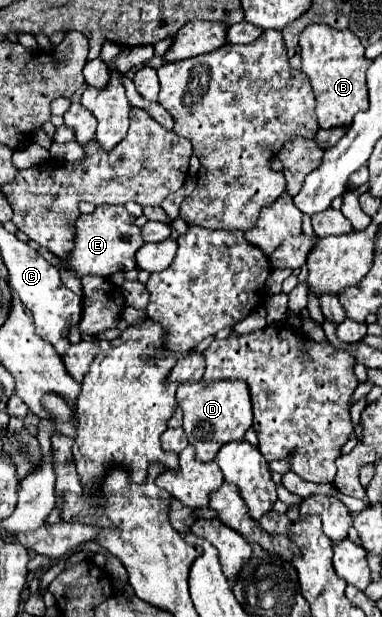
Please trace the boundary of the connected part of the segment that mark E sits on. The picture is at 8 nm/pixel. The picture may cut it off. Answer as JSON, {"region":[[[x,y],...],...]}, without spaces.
{"region":[[[100,205],[94,213],[80,215],[76,219],[76,235],[74,235],[74,249],[66,261],[60,265],[66,271],[76,273],[78,277],[84,275],[100,275],[110,277],[114,271],[120,269],[134,269],[136,259],[134,253],[144,245],[140,227],[134,225],[136,217],[130,215],[122,205]]]}

